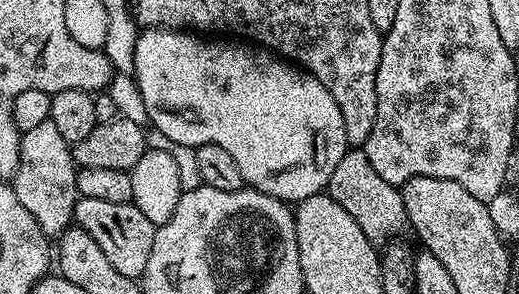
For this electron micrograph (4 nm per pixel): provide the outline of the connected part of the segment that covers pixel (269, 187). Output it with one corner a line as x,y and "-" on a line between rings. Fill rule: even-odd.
145,27
137,34
131,77
137,80
137,93
156,132
180,145
215,143
223,147
239,163
239,175
243,175
248,188
286,203
322,192
329,184
331,171
335,171
339,159
350,148
347,131
343,131
343,111
339,111
331,91
315,75
253,43
206,39
193,31

